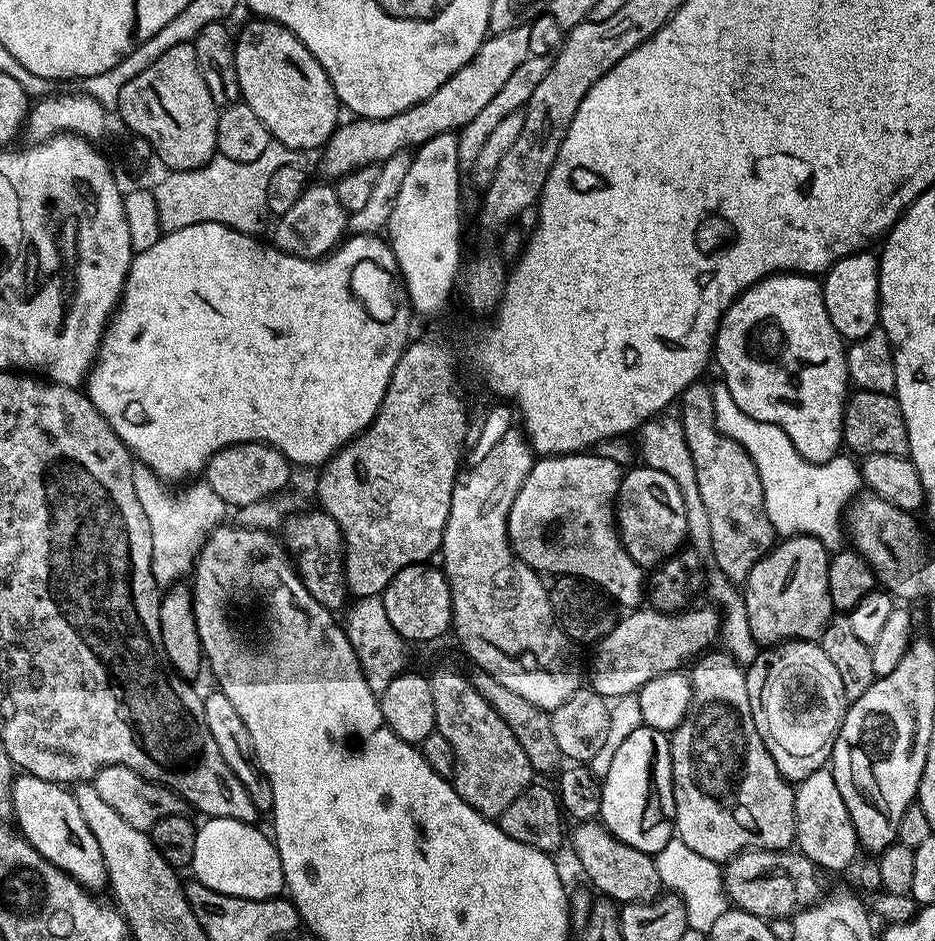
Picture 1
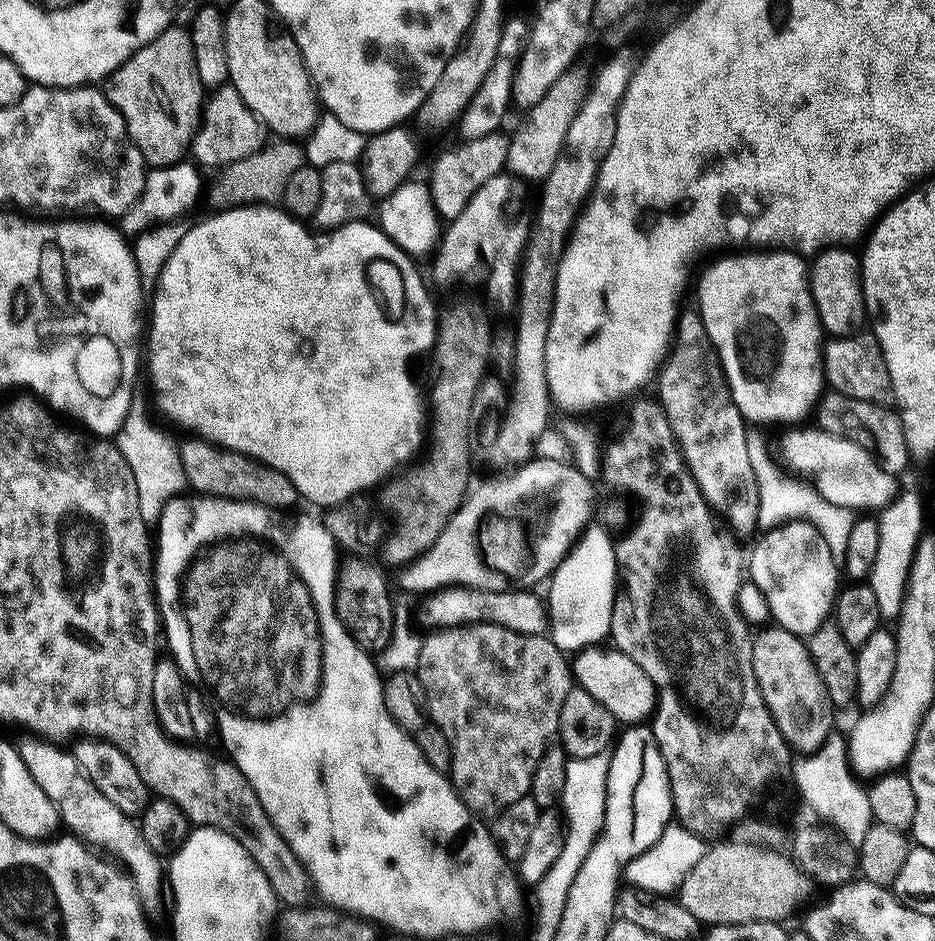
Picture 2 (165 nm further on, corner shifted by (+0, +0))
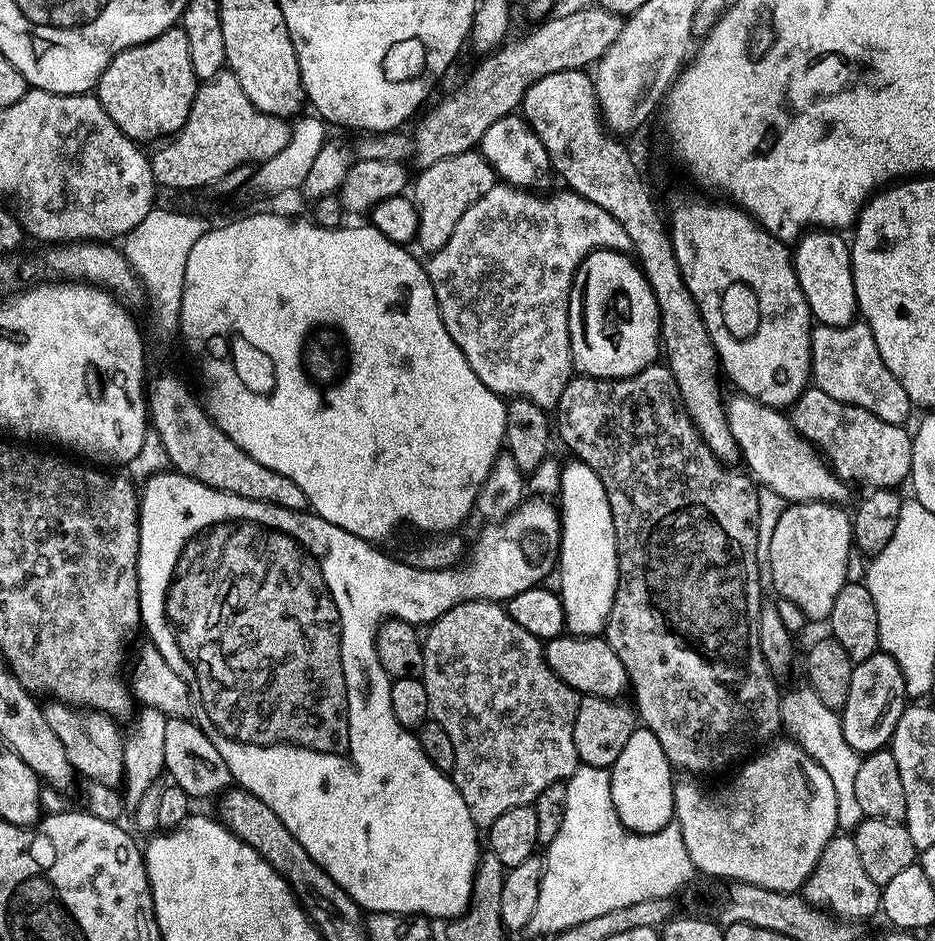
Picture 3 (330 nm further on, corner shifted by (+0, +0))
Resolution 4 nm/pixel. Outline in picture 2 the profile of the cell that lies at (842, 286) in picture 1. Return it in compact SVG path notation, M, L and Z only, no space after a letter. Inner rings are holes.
M844 246L826 248L811 261L808 285L812 287L812 297L820 327L829 337L850 336L861 331L866 324L864 306L864 281L860 278L861 257Z

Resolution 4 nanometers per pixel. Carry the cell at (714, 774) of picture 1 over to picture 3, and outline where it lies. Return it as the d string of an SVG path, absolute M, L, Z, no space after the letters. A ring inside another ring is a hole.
M653 362L641 372L614 380L583 374L573 375L568 381L566 390L562 390L562 398L556 403L554 424L557 429L560 427L560 436L564 439L565 446L573 452L571 455L583 464L591 466L598 474L608 495L616 531L620 577L614 594L614 606L608 615L603 635L614 650L614 654L622 658L622 666L626 666L631 695L636 695L634 708L643 727L650 729L654 738L658 738L673 769L680 771L681 768L684 774L716 772L719 768L730 767L735 760L743 761L749 755L748 747L755 740L771 741L782 726L780 722L782 692L781 689L778 690L777 677L768 669L762 658L762 646L758 646L758 618L762 607L762 599L760 600L762 564L756 559L758 488L753 477L743 471L735 472L737 470L735 467L725 466L704 445L704 439L696 433L692 419L684 412L674 391L672 372L663 363ZM668 584L672 584L672 608L668 608ZM660 640L664 640L664 660L660 660Z

